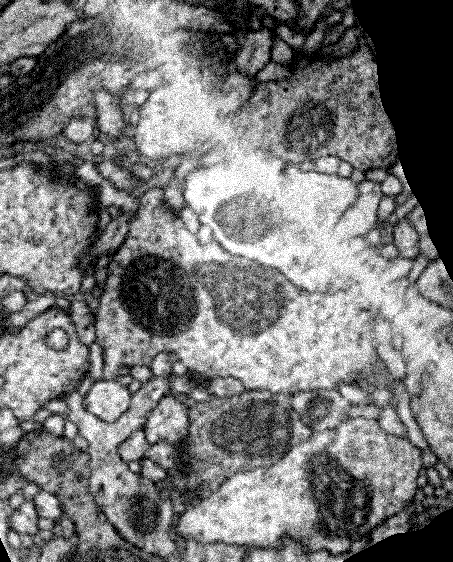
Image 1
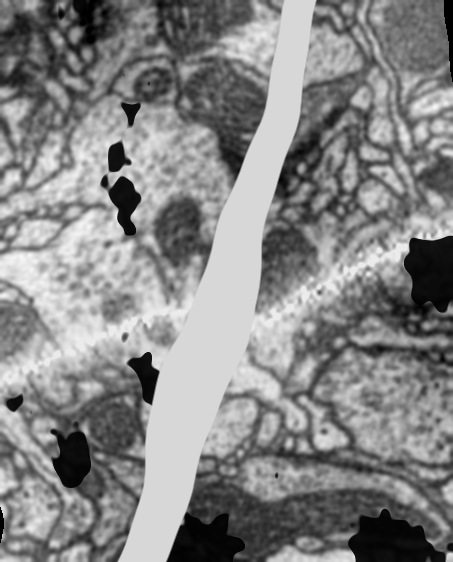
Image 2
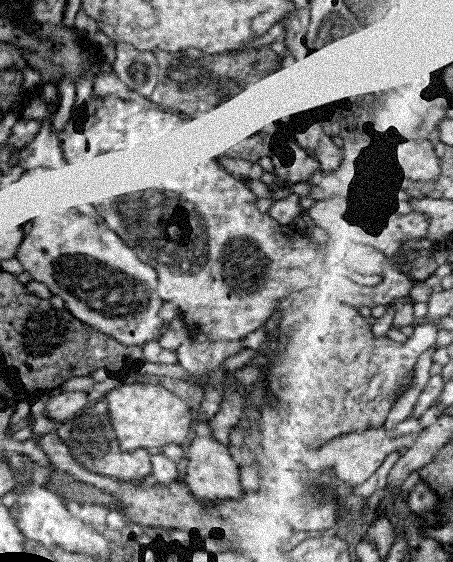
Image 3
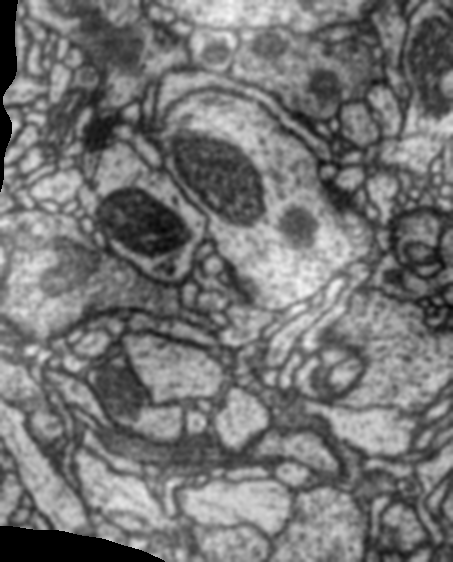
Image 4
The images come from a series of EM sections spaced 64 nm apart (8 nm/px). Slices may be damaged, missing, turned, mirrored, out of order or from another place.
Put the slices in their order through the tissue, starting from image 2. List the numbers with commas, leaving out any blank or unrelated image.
2, 1, 3, 4

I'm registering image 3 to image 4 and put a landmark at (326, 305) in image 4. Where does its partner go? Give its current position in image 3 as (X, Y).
(271, 340)

